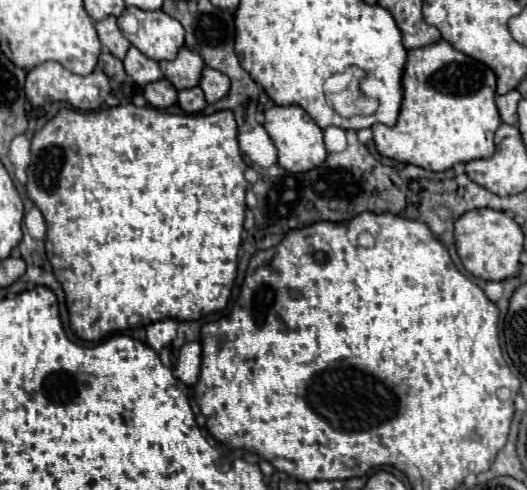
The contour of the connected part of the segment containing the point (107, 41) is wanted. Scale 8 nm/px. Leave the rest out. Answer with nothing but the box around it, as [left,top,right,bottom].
[96,17,130,57]

